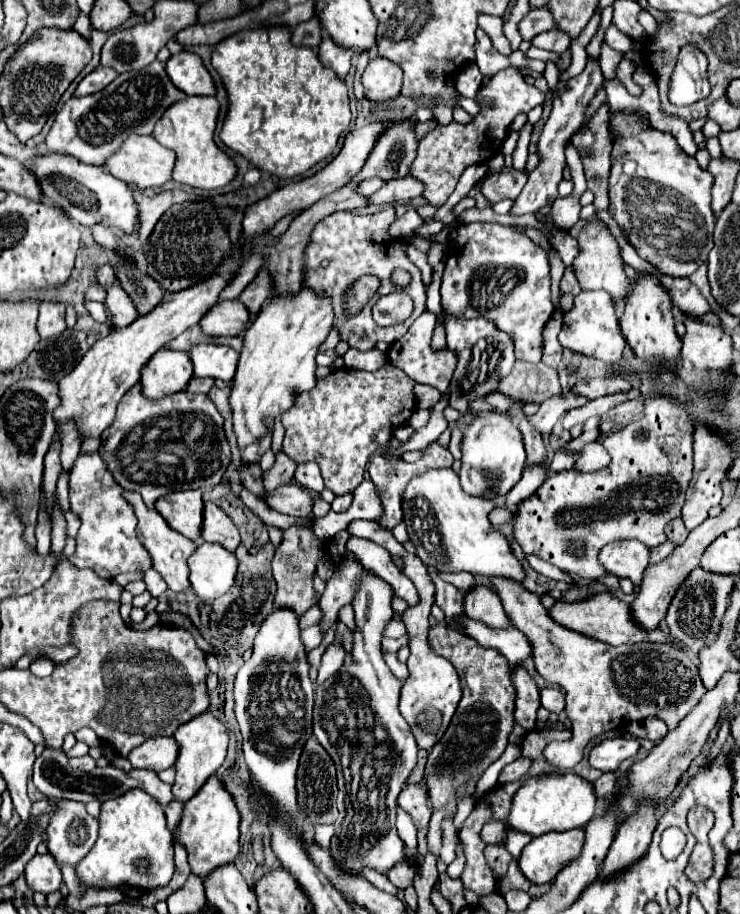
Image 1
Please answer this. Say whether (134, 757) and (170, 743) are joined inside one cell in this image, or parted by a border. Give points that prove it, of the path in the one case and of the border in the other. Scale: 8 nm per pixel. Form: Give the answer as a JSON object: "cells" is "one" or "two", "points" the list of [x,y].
{"cells":"one","points":[[145,751]]}

